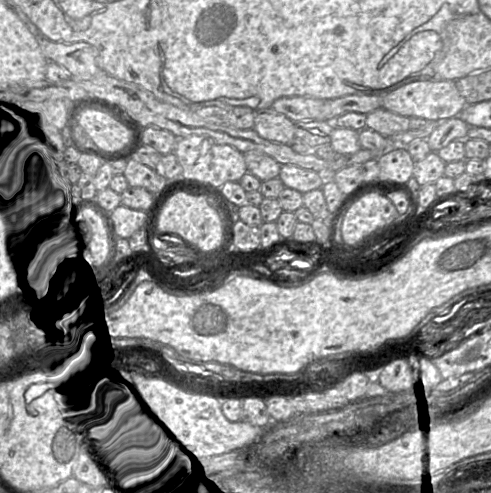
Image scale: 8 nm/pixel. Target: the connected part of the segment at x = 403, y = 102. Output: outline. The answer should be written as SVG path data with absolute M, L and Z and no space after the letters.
M416 81L409 83L383 96L382 108L408 118L418 117L428 121L444 121L459 116L467 104L458 92L455 81Z

